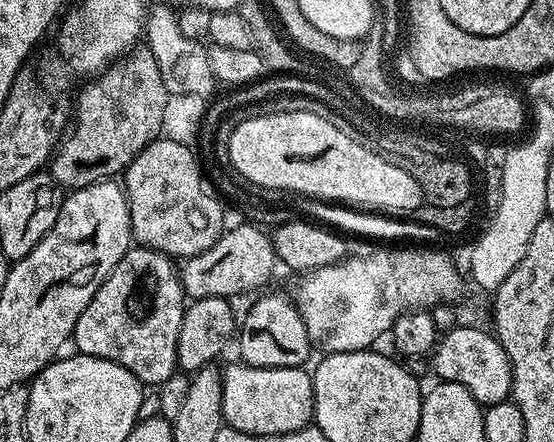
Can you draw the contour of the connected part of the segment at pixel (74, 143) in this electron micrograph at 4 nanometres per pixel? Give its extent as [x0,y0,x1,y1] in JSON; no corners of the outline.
[47,47,169,190]

